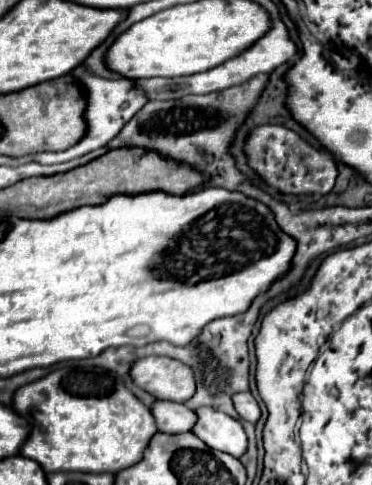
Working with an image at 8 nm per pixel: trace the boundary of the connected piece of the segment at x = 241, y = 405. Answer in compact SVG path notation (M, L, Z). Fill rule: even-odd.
M252 393L234 395L234 407L244 421L256 423L260 419L260 407L258 407L258 401L252 397Z

